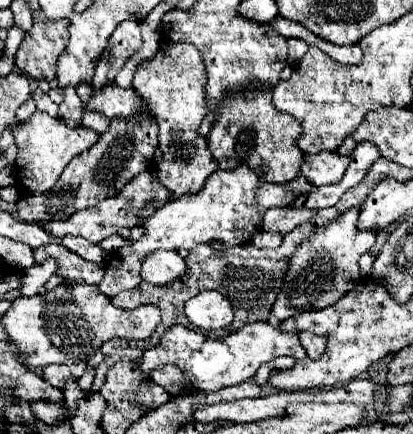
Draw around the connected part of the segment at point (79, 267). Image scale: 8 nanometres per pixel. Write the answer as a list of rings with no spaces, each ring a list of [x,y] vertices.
[[[62,244],[42,246],[42,248],[34,250],[34,258],[36,258],[36,264],[42,264],[46,258],[54,258],[56,264],[58,264],[56,272],[38,290],[38,294],[46,294],[46,292],[54,290],[64,278],[70,278],[70,280],[86,280],[88,284],[100,284],[102,282],[102,276],[106,274],[106,268],[102,264],[86,262],[78,254],[74,254],[68,248],[64,248]]]

